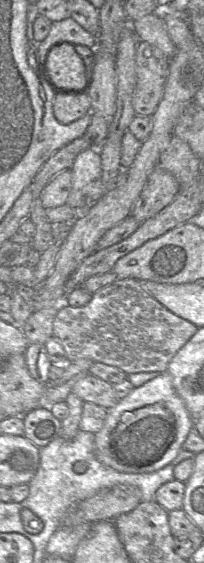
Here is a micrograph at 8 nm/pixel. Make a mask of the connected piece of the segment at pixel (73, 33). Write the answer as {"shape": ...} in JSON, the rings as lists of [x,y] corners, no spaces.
{"shape":[[[71,17],[52,22],[49,34],[37,44],[37,55],[40,62],[45,63],[50,49],[57,44],[67,42],[96,49],[96,36],[86,31]]]}

